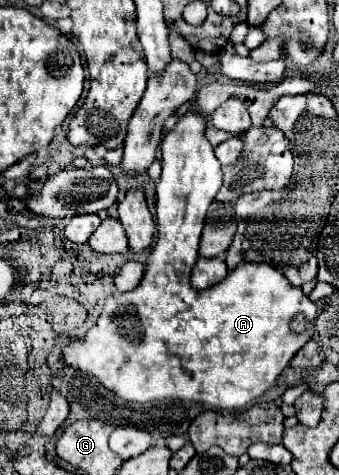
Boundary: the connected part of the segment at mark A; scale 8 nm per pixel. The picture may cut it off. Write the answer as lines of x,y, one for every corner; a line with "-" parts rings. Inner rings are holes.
186,113
160,143
162,175
156,185
158,233
144,267
142,283
132,291
110,295
96,325
62,349
66,367
94,375
108,391
126,401
186,399
208,403
214,409
242,409
278,379
290,359
314,335
316,305
270,265
238,265
216,287
204,291
190,287
190,271
198,261
200,229
204,227
210,203
222,187
222,169
212,145
204,137
204,129
206,123
198,113

